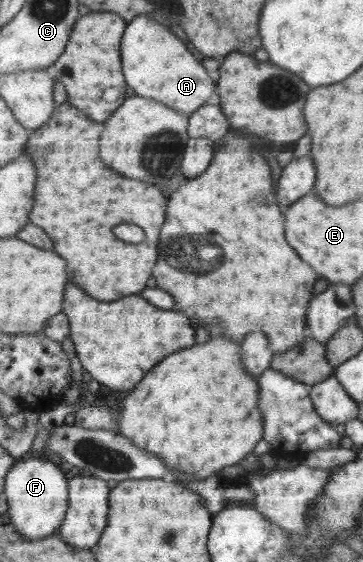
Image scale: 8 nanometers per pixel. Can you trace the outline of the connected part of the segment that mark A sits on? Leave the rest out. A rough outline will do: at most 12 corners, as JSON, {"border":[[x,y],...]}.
{"border":[[152,17],[126,24],[128,87],[182,114],[216,91],[215,76]]}

